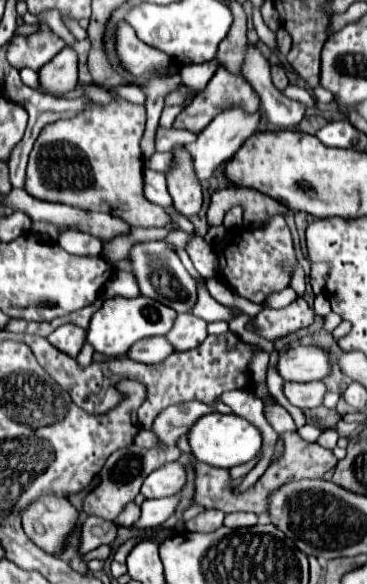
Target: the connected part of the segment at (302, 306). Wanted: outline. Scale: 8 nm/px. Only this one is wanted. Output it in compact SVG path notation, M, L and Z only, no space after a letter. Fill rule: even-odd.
M296 298L292 304L288 304L286 308L280 308L280 310L264 308L254 320L258 334L266 340L276 340L290 332L306 328L312 322L314 322L314 312L306 304L304 298Z

